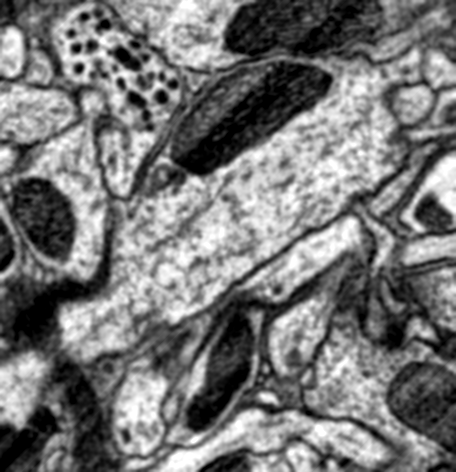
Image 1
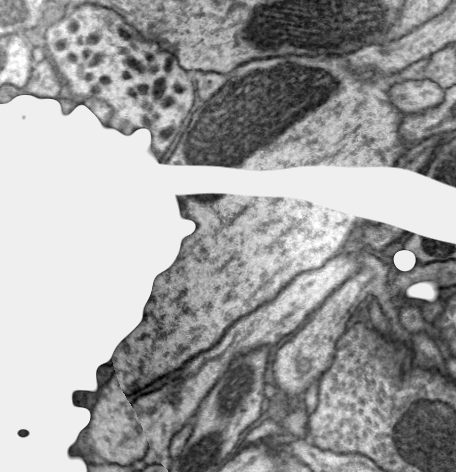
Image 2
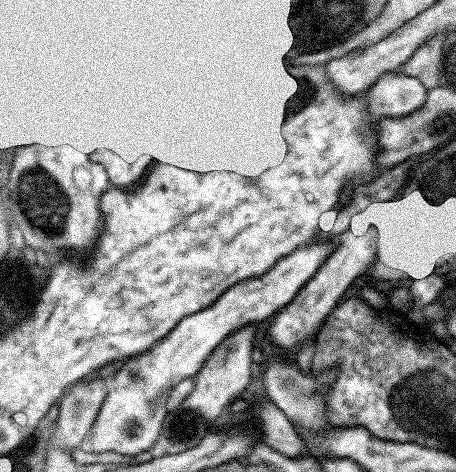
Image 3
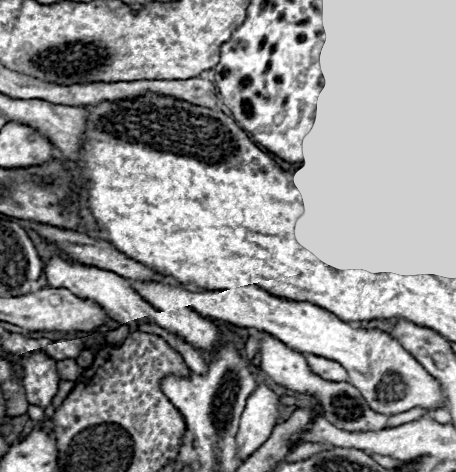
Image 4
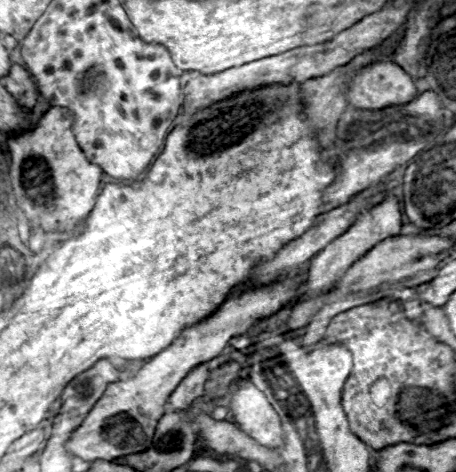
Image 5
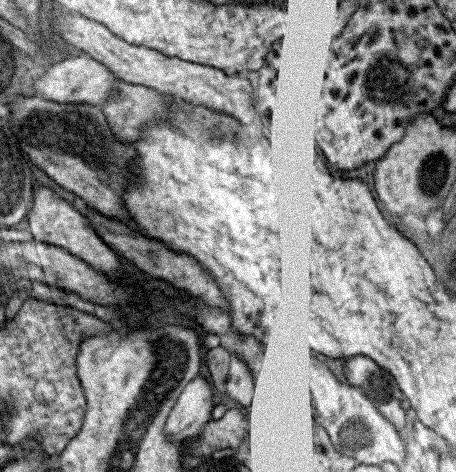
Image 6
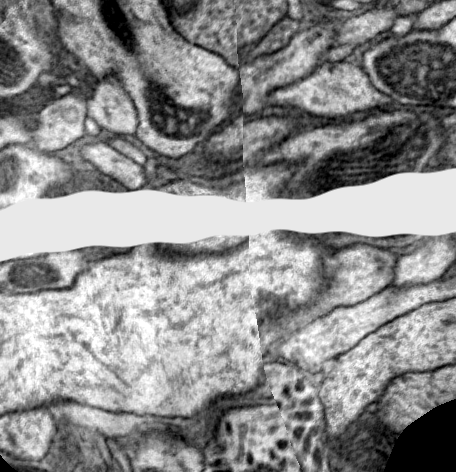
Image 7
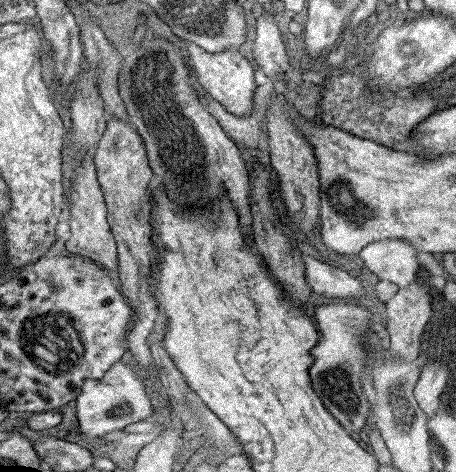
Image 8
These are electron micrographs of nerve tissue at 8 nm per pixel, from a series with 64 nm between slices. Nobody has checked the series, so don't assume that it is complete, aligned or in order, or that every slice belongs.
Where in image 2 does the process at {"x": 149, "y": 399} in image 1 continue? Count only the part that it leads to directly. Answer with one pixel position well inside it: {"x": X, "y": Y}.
{"x": 120, "y": 429}

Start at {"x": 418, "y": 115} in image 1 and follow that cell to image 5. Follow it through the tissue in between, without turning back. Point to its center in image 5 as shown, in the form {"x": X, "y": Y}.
{"x": 380, "y": 85}

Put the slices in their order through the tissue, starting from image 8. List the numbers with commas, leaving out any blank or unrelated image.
8, 7, 6, 5, 4, 3, 2, 1

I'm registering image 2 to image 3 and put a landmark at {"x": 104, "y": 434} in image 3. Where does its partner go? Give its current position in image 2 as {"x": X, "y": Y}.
{"x": 92, "y": 436}

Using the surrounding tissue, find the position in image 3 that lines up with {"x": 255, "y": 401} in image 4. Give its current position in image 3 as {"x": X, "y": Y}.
{"x": 262, "y": 402}

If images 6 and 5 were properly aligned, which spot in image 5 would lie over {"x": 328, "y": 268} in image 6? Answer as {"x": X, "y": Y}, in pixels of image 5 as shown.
{"x": 141, "y": 268}

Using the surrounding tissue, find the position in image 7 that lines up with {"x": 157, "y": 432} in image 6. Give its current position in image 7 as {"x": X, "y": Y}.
{"x": 121, "y": 65}

